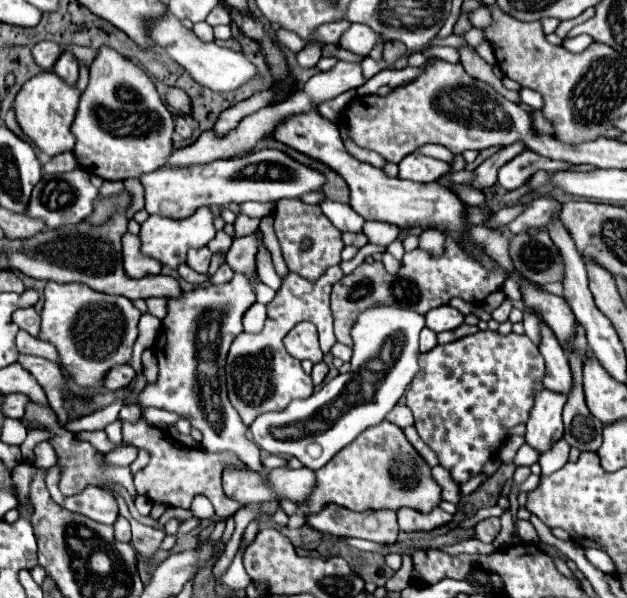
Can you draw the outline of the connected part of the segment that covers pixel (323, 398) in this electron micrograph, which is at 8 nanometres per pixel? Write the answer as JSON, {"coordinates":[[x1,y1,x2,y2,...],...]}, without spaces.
{"coordinates":[[379,306,365,310,355,326,353,326,353,358,351,370,347,374,339,374,331,382,327,382,321,390,311,394,305,400,293,400,281,412,265,412,257,416,257,420,249,426,253,440,259,448,271,454,289,454,299,458,307,468,317,470,325,466,343,446,353,442,365,428,383,422,385,414,397,404,397,400,405,394,409,382,419,372,417,356,419,356,419,332,425,326,425,316,399,308,399,306]]}

